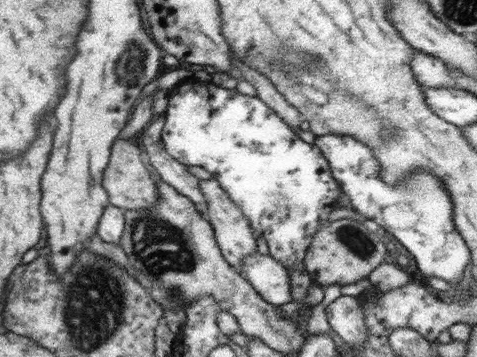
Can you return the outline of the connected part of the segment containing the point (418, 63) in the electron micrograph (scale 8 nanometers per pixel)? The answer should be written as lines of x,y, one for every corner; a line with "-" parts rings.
415,50
410,60
413,76
423,87
458,88
446,64
433,55

